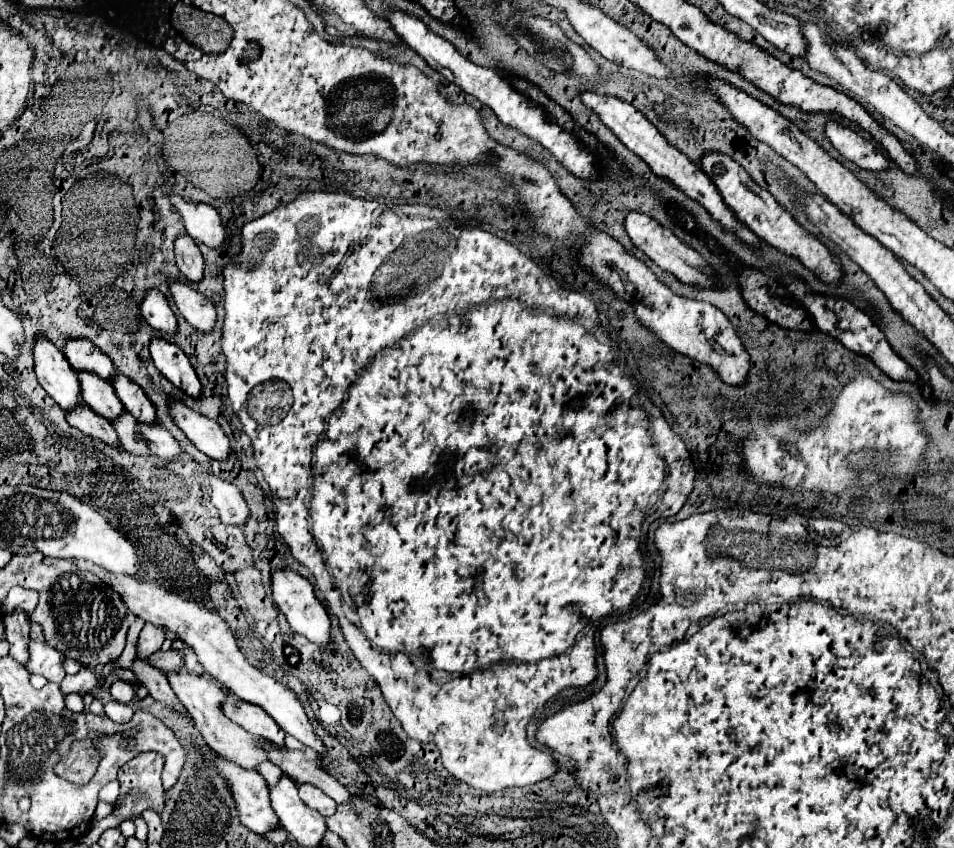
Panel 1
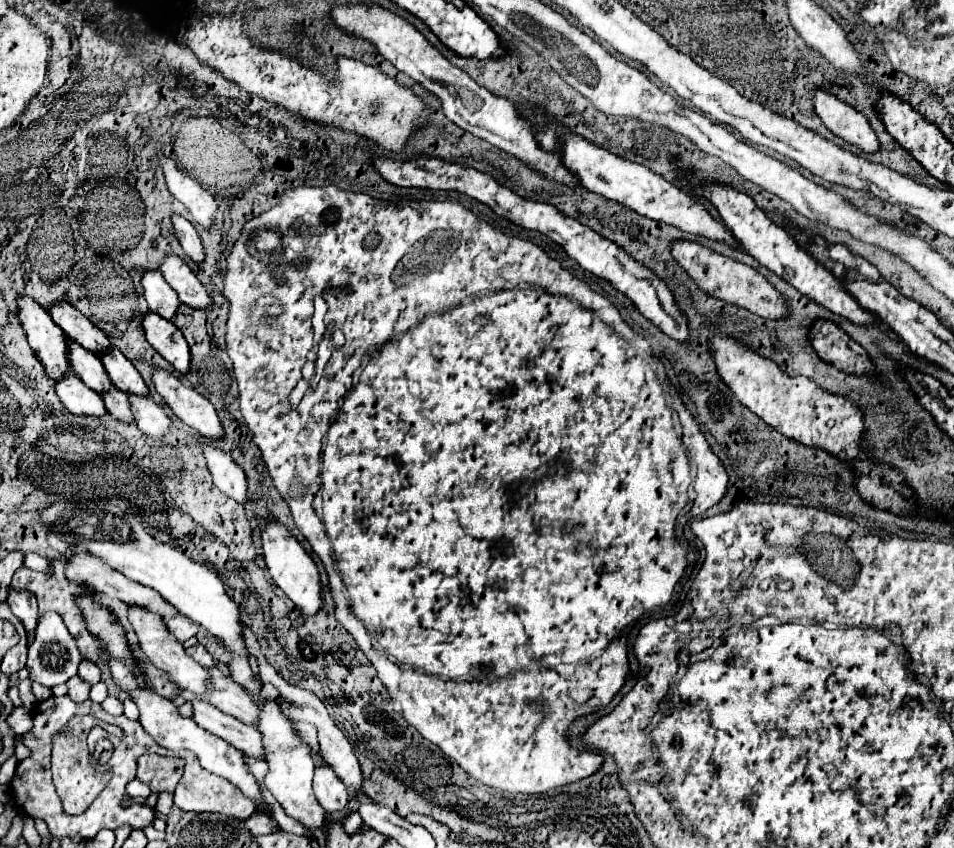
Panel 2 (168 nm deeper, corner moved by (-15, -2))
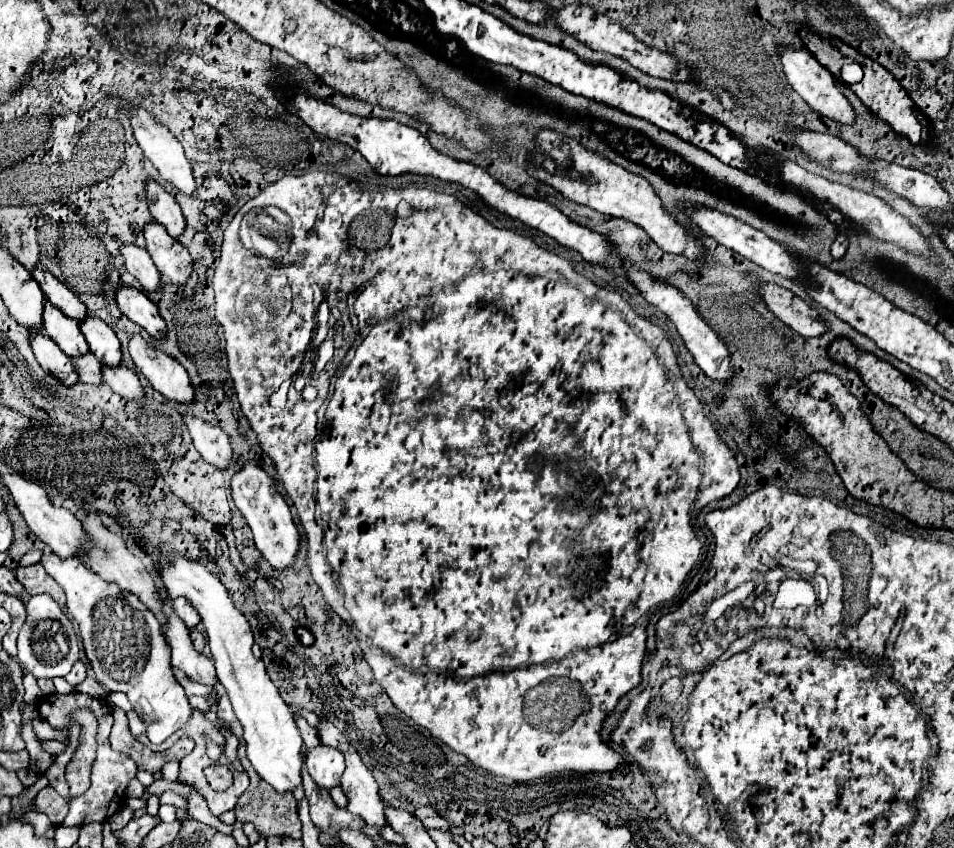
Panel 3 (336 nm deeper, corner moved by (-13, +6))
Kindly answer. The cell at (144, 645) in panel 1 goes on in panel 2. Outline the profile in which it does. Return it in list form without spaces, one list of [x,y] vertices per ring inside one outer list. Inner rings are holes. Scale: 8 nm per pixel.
[[[177,613],[175,617],[167,619],[167,629],[169,629],[181,643],[185,643],[189,637],[195,637],[195,635],[197,635],[199,625],[197,625],[195,621],[191,621],[191,619],[187,619],[187,617],[183,617],[183,615]]]

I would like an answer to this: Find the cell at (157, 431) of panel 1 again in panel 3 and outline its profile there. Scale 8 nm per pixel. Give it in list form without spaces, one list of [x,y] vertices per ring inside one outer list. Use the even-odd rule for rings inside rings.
[[[121,365],[121,367],[103,367],[103,379],[123,399],[141,401],[145,397],[145,391],[139,383],[137,373],[127,369],[125,365]]]

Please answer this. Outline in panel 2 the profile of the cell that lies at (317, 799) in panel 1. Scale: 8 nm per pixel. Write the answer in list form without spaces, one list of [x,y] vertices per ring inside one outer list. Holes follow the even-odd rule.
[[[315,767],[313,775],[313,791],[317,801],[327,813],[341,811],[349,803],[347,787],[341,783],[341,779],[335,775],[333,767]]]

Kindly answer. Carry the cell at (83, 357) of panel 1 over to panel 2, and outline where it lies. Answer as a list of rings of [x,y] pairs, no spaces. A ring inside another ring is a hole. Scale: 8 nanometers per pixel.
[[[55,301],[49,313],[67,337],[75,339],[81,347],[87,347],[91,353],[99,353],[111,347],[107,335],[99,327],[95,327],[85,315],[81,315],[75,307],[71,307],[69,301]]]

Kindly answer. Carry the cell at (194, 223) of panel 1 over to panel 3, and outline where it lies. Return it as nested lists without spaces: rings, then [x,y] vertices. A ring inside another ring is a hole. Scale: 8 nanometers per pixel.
[[[131,107],[129,117],[131,117],[131,125],[133,125],[135,139],[137,139],[139,147],[143,149],[145,157],[147,157],[147,159],[157,167],[159,175],[161,175],[165,181],[173,183],[181,193],[193,197],[193,195],[195,195],[193,169],[191,169],[191,163],[187,161],[187,157],[185,157],[185,153],[183,153],[181,143],[179,143],[179,141],[169,133],[167,127],[163,127],[161,123],[157,123],[157,121],[147,113],[147,111],[143,111],[143,109],[133,109],[133,107]]]

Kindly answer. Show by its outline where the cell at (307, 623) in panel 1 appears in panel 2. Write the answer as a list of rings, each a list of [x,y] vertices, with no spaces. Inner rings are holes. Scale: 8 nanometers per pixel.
[[[267,521],[261,539],[263,539],[265,565],[269,567],[275,585],[301,609],[301,613],[315,615],[321,609],[321,583],[313,559],[307,555],[307,551],[301,547],[301,543],[295,539],[293,533],[285,525],[279,525],[275,521]]]

